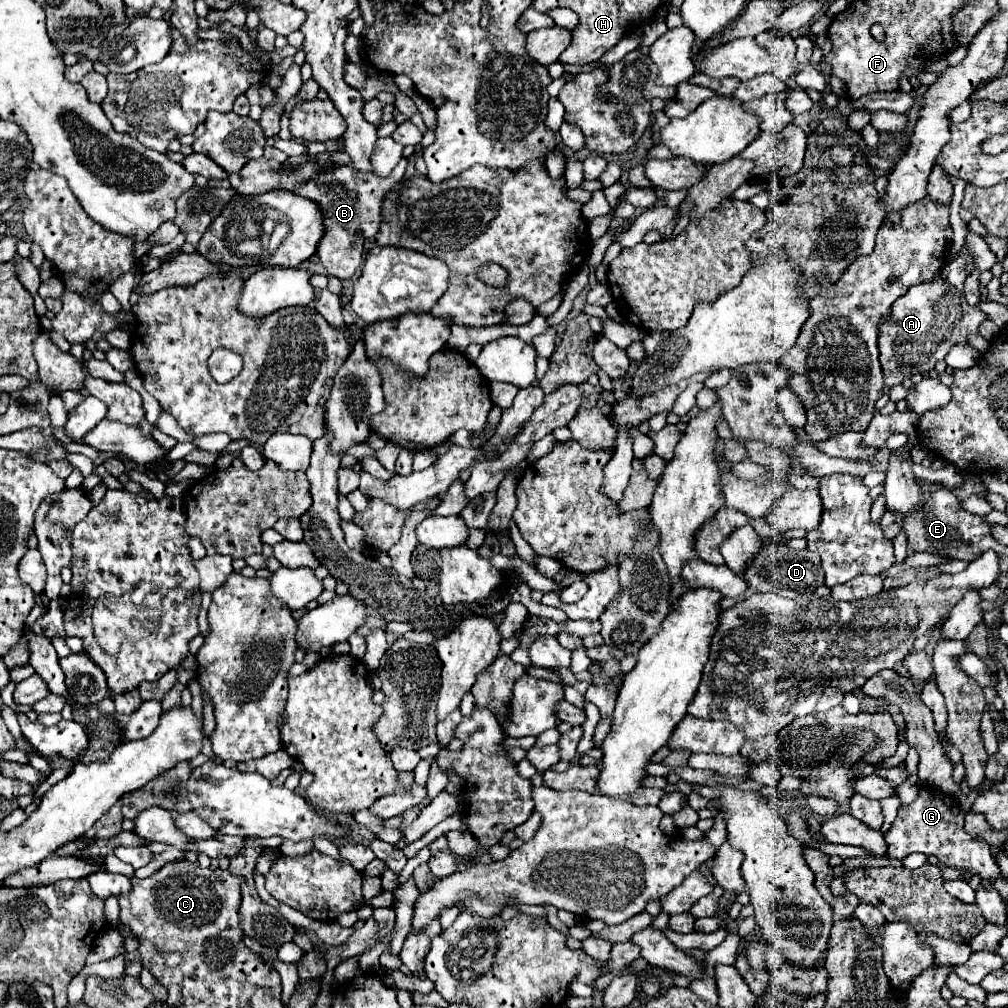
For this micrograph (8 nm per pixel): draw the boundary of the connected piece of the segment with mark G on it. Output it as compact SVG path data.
M921 789L919 799L915 799L911 805L901 807L891 829L883 835L885 835L887 847L889 847L887 849L889 857L905 859L909 853L935 855L941 861L941 865L945 865L945 867L955 867L955 869L978 873L985 885L993 883L993 879L997 879L997 875L999 875L999 867L995 865L995 861L989 853L989 843L983 841L981 837L967 833L961 805L941 791Z

